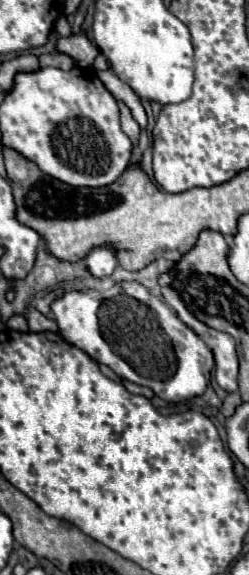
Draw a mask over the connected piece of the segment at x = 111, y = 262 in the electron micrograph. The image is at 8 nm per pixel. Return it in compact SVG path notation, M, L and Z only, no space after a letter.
M103 244L103 246L97 246L93 248L87 258L85 258L91 274L95 278L107 278L113 274L113 270L119 266L117 264L117 254L115 254L115 248L111 244Z

